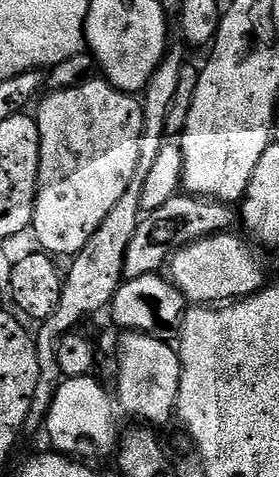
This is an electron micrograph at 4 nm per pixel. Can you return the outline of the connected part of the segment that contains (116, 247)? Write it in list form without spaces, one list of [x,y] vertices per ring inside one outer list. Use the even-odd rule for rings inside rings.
[[[176,47],[170,48],[165,58],[159,63],[155,75],[151,75],[149,84],[143,90],[143,108],[145,110],[145,126],[141,132],[139,143],[139,163],[135,167],[135,175],[119,198],[119,203],[111,207],[107,219],[99,223],[95,235],[87,239],[87,247],[79,251],[72,258],[69,273],[64,274],[61,286],[61,302],[53,317],[40,322],[38,333],[35,333],[37,343],[37,358],[39,359],[39,384],[35,387],[35,395],[31,399],[29,414],[25,420],[25,429],[28,432],[41,433],[45,424],[45,417],[49,413],[51,403],[55,399],[57,386],[63,378],[59,359],[57,358],[57,345],[62,337],[74,332],[80,321],[88,319],[92,313],[100,309],[108,310],[113,304],[113,296],[116,295],[118,287],[125,275],[125,256],[131,239],[135,239],[135,231],[142,219],[141,200],[143,199],[143,183],[147,180],[151,167],[155,167],[155,159],[159,159],[159,151],[166,144],[167,134],[165,124],[167,123],[167,111],[171,111],[171,103],[175,99],[175,91],[179,87],[179,71],[183,64],[181,53]]]

